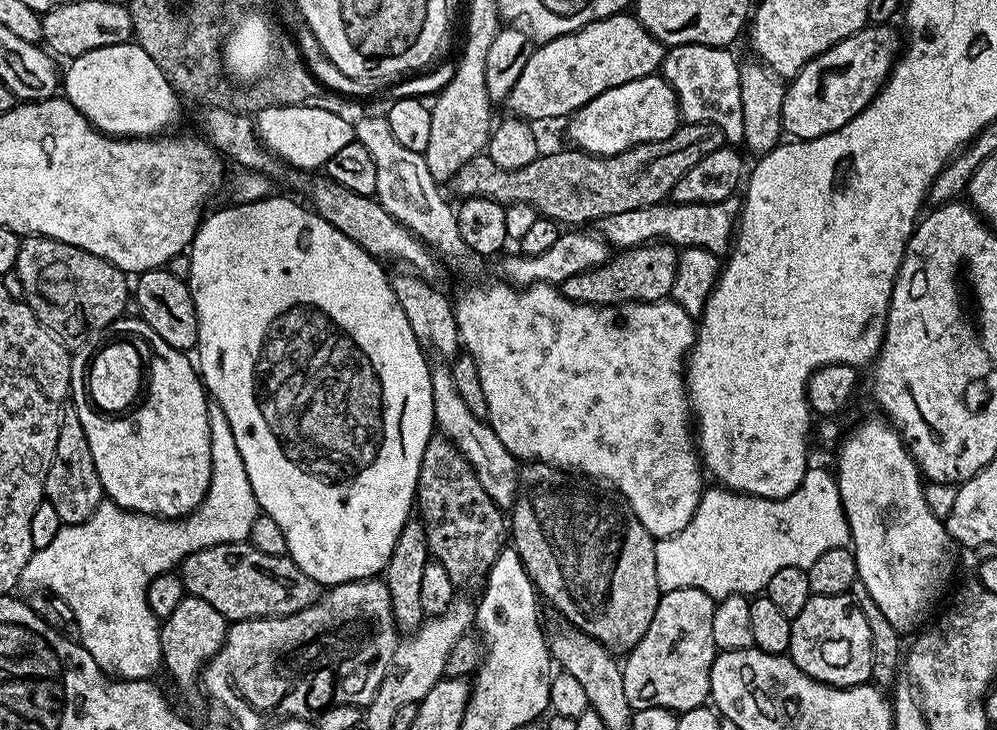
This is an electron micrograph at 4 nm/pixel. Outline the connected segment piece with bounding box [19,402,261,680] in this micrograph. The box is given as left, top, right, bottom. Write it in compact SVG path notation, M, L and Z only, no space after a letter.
M212 402L208 405L208 421L210 422L210 486L204 500L188 516L169 518L151 516L145 512L132 512L128 508L119 508L111 502L101 502L81 524L65 524L54 534L54 542L50 546L35 549L26 562L26 570L22 570L19 587L27 590L43 590L53 592L66 602L70 602L70 610L74 610L74 618L80 631L78 640L84 649L98 662L98 666L109 677L121 680L147 680L155 668L161 667L160 658L160 626L161 621L150 610L146 602L146 589L158 574L173 571L190 554L198 550L206 550L219 544L238 544L249 539L251 527L261 511L254 498L254 490L250 490L250 478L246 478L246 466L242 466L242 454L238 454L238 446L234 443L234 430L230 430L230 422L226 422L226 414Z

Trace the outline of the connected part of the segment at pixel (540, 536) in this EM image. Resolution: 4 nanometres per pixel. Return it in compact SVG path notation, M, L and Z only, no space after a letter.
M528 462L519 469L516 501L513 502L510 509L510 544L516 549L518 558L522 558L525 570L530 574L533 584L536 585L537 593L545 601L548 599L568 619L565 621L571 627L579 628L592 639L602 642L613 653L627 654L639 642L642 634L646 634L646 630L650 627L650 618L654 618L654 610L658 610L658 602L662 595L662 589L658 582L658 566L656 565L656 540L648 533L646 526L642 526L642 522L638 522L634 510L624 501L624 496L620 492L608 486L587 488L586 485L579 484L578 481L571 480L568 476L571 475L565 469L556 467L555 464Z

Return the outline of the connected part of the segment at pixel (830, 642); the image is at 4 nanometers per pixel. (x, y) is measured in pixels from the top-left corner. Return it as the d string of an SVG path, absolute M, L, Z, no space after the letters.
M851 595L812 596L802 606L802 614L791 617L788 659L810 678L831 688L853 688L872 678L872 639L866 614Z

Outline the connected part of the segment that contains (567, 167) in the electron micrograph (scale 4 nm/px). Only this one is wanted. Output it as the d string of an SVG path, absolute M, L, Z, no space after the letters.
M681 123L674 134L665 140L655 140L649 144L635 144L625 152L613 156L594 156L590 152L571 150L572 152L545 151L530 166L522 166L522 170L502 170L494 163L494 158L481 154L470 158L466 166L458 170L458 174L450 182L450 188L457 192L457 197L490 198L497 200L502 206L509 204L531 204L537 213L555 220L564 226L588 226L610 214L622 214L626 210L638 210L642 206L650 206L667 201L672 195L672 187L690 170L690 166L698 166L706 154L714 154L714 150L725 147L726 134L724 128L713 124Z

